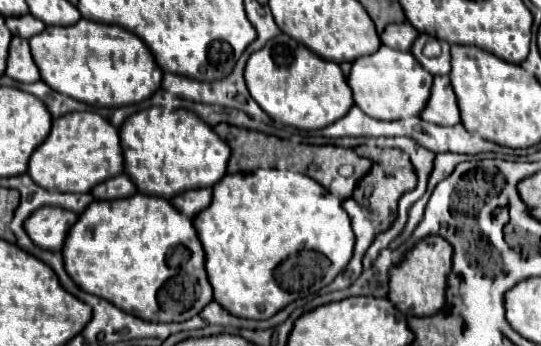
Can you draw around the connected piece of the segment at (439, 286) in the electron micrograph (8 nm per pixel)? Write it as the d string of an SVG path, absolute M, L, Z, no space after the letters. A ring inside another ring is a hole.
M437 235L421 239L411 251L405 253L399 265L393 265L389 271L389 293L387 299L405 315L427 317L435 315L445 303L445 277L451 269L453 247Z

